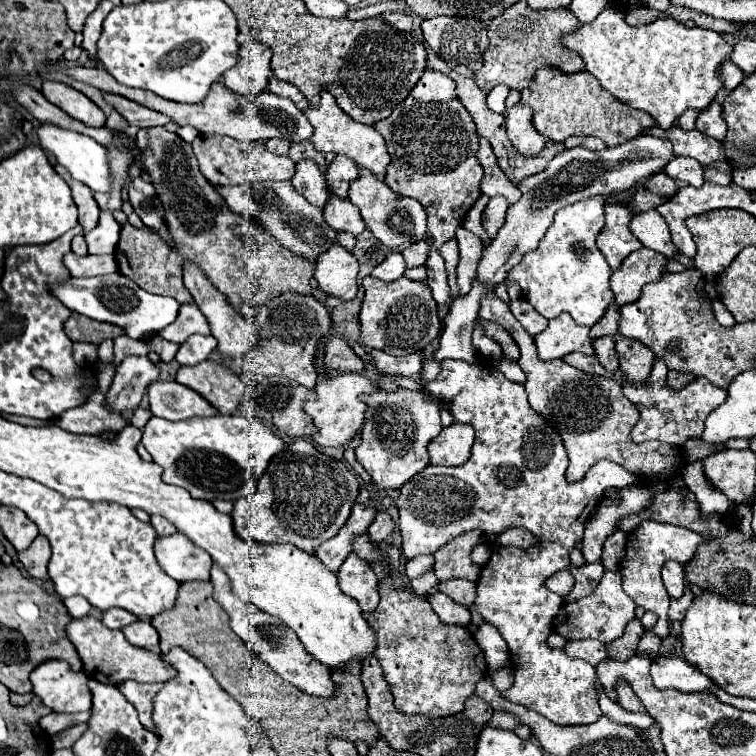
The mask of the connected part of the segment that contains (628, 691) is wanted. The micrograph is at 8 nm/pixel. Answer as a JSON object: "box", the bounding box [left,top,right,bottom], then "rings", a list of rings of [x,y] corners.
{"box":[618,682,646,712],"rings":[[[618,682],[618,704],[628,712],[646,712],[640,698],[634,694],[634,690],[626,682]]]}

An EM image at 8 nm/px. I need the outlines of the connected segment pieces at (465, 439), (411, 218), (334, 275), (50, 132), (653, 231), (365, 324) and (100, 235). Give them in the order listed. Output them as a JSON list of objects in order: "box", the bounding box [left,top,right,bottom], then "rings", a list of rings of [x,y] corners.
[{"box":[428,422,474,466],"rings":[[[454,422],[446,426],[428,446],[430,464],[434,466],[462,466],[470,458],[474,444],[474,430],[468,424]]]},{"box":[348,174,426,248],"rings":[[[366,174],[366,176],[360,176],[354,182],[350,182],[348,198],[360,208],[366,228],[388,248],[408,246],[426,236],[426,214],[424,214],[422,204],[418,200],[392,192],[390,186],[382,180],[378,180],[374,174]]]},{"box":[316,244,358,300],"rings":[[[340,244],[330,246],[330,250],[322,252],[316,260],[316,274],[320,290],[330,296],[338,296],[342,300],[352,300],[356,296],[356,274],[358,260],[354,252],[346,250]]]},{"box":[36,122,110,192],"rings":[[[52,122],[40,124],[36,134],[38,134],[40,146],[44,150],[52,152],[56,156],[58,164],[62,164],[74,180],[84,182],[92,190],[102,190],[102,192],[110,190],[110,168],[108,168],[106,148],[102,144],[98,144],[96,140],[92,140],[86,134],[80,134],[80,132],[74,132],[74,130],[62,130],[60,126],[54,126]]]},{"box":[630,210,680,260],"rings":[[[656,210],[636,214],[636,218],[630,222],[630,230],[646,248],[650,248],[670,260],[680,254],[676,250],[674,242],[670,240],[670,230],[668,230],[666,220]]]},{"box":[360,276,442,356],"rings":[[[366,276],[362,286],[366,290],[360,310],[360,342],[364,346],[388,352],[392,356],[408,356],[424,350],[434,338],[440,336],[442,326],[438,320],[438,304],[430,296],[430,288],[424,282],[416,282],[406,276],[400,276],[394,282],[382,282]]]},{"box":[86,210,120,254],"rings":[[[110,210],[100,212],[98,226],[86,234],[90,254],[114,254],[120,238],[120,224],[114,220]]]}]

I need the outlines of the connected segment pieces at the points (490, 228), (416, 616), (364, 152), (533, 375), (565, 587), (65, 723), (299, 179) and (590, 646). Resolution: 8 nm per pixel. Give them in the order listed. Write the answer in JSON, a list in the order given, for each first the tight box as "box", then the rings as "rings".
[{"box":[482,196,508,240],"rings":[[[500,196],[500,198],[490,198],[488,206],[482,212],[482,226],[486,230],[486,234],[490,236],[490,240],[498,234],[498,230],[504,224],[504,216],[506,216],[506,208],[508,202]]]},{"box":[364,578,486,718],"rings":[[[390,578],[380,582],[378,608],[364,614],[364,618],[376,634],[374,656],[384,670],[398,710],[430,718],[452,716],[464,710],[466,698],[474,694],[478,680],[486,676],[484,654],[468,628],[440,622],[428,600],[408,588],[394,590]]]},{"box":[304,92,390,174],"rings":[[[322,92],[322,102],[318,106],[308,106],[304,110],[304,114],[310,120],[310,124],[314,126],[314,134],[312,134],[310,142],[318,152],[344,154],[344,156],[350,156],[358,166],[364,166],[374,174],[384,174],[386,172],[386,166],[390,164],[390,154],[386,152],[384,138],[372,126],[352,120],[336,104],[336,100],[334,100],[334,96],[330,92]]]},{"box":[478,292,686,484],"rings":[[[494,292],[482,300],[478,316],[502,324],[510,332],[510,336],[516,340],[516,344],[520,346],[522,356],[520,356],[518,364],[526,374],[524,386],[526,386],[528,402],[562,436],[562,442],[564,442],[568,458],[570,458],[570,466],[566,470],[568,482],[582,480],[584,474],[596,462],[604,460],[604,458],[616,462],[618,466],[624,466],[624,470],[628,470],[628,472],[634,472],[638,478],[636,484],[654,482],[654,478],[662,478],[666,484],[670,484],[672,480],[680,478],[680,472],[686,466],[682,448],[662,444],[662,442],[634,444],[630,440],[630,430],[638,422],[638,410],[622,394],[620,382],[616,382],[608,376],[594,376],[594,374],[580,372],[562,360],[550,360],[550,362],[540,360],[538,352],[536,352],[534,338],[514,318],[508,304],[498,300]]]},{"box":[546,570,574,596],"rings":[[[560,570],[560,572],[552,574],[552,576],[546,580],[546,586],[548,586],[552,592],[556,592],[556,594],[566,596],[566,594],[572,590],[572,586],[574,586],[574,576],[570,574],[570,570]]]},{"box":[39,710,91,734],"rings":[[[91,710],[75,714],[51,712],[50,714],[41,718],[39,724],[40,727],[48,734],[55,734],[71,725],[88,722],[91,715]]]},{"box":[290,158,326,208],"rings":[[[304,158],[296,164],[296,174],[290,180],[296,190],[314,206],[324,208],[326,204],[326,178],[320,172],[318,164],[310,158]]]},{"box":[564,640,608,666],"rings":[[[568,640],[564,652],[572,658],[582,658],[592,666],[598,666],[604,658],[608,658],[606,644],[594,640]]]}]

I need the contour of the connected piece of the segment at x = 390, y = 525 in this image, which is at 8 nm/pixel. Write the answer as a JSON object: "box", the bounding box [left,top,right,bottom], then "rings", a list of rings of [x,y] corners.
{"box":[368,510,394,542],"rings":[[[378,510],[374,522],[368,528],[368,534],[374,542],[382,542],[394,530],[394,520],[386,510]]]}

